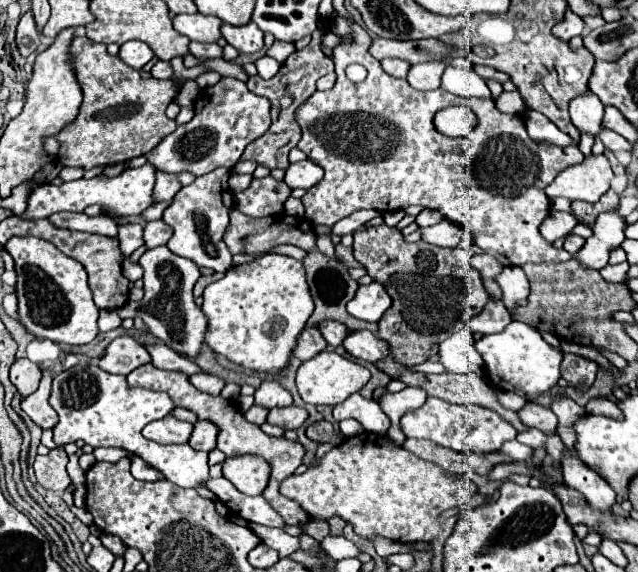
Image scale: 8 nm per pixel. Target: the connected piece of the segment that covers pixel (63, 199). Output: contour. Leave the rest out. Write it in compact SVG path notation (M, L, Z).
M145 164L141 168L125 168L117 176L95 176L95 178L79 178L71 182L63 182L59 186L55 184L37 184L31 188L27 198L27 210L21 214L25 220L39 220L47 218L55 212L67 210L67 212L83 212L87 206L97 204L101 210L105 210L109 216L137 216L145 208L151 206L151 192L155 184L155 168L151 164Z

